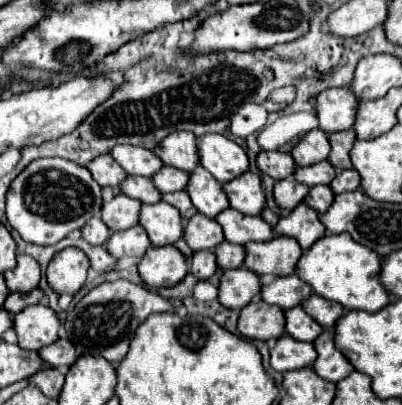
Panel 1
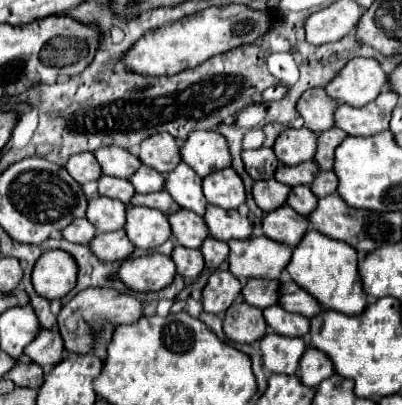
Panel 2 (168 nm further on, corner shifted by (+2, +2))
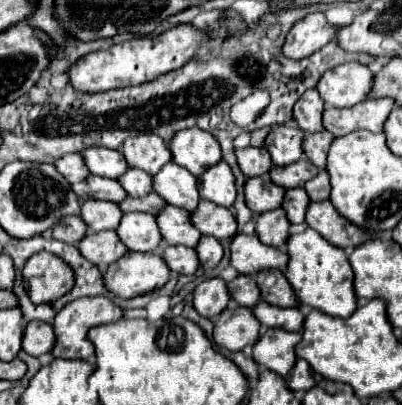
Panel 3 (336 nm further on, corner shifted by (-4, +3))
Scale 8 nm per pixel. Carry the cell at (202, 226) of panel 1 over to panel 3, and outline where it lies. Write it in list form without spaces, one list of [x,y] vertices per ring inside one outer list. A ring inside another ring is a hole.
[[[164,206],[156,214],[156,222],[166,244],[182,244],[188,248],[198,244],[200,234],[190,226],[190,212],[176,206]]]

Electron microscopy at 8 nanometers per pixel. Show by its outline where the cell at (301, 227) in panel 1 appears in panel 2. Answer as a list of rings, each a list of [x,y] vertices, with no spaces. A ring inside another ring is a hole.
[[[282,205],[264,217],[262,231],[266,237],[274,241],[282,241],[282,243],[296,247],[302,241],[302,237],[306,235],[308,225],[310,225],[308,217],[296,213],[288,205]]]

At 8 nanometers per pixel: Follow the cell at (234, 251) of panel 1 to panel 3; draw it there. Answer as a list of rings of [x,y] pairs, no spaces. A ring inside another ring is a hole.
[[[202,236],[198,246],[196,246],[196,254],[198,254],[198,262],[204,268],[216,268],[218,262],[222,260],[222,246],[216,238],[210,236]]]

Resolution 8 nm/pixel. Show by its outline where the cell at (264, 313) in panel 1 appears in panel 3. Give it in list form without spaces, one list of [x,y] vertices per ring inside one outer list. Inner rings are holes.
[[[230,302],[214,322],[214,344],[230,352],[240,352],[244,346],[258,340],[262,326],[256,322],[250,308]]]

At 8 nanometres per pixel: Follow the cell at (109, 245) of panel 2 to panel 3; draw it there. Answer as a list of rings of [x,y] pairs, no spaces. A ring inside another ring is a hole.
[[[108,230],[108,232],[86,232],[82,242],[78,244],[80,254],[96,264],[100,270],[108,268],[112,262],[116,262],[122,254],[126,254],[126,246],[118,242],[118,234]]]

